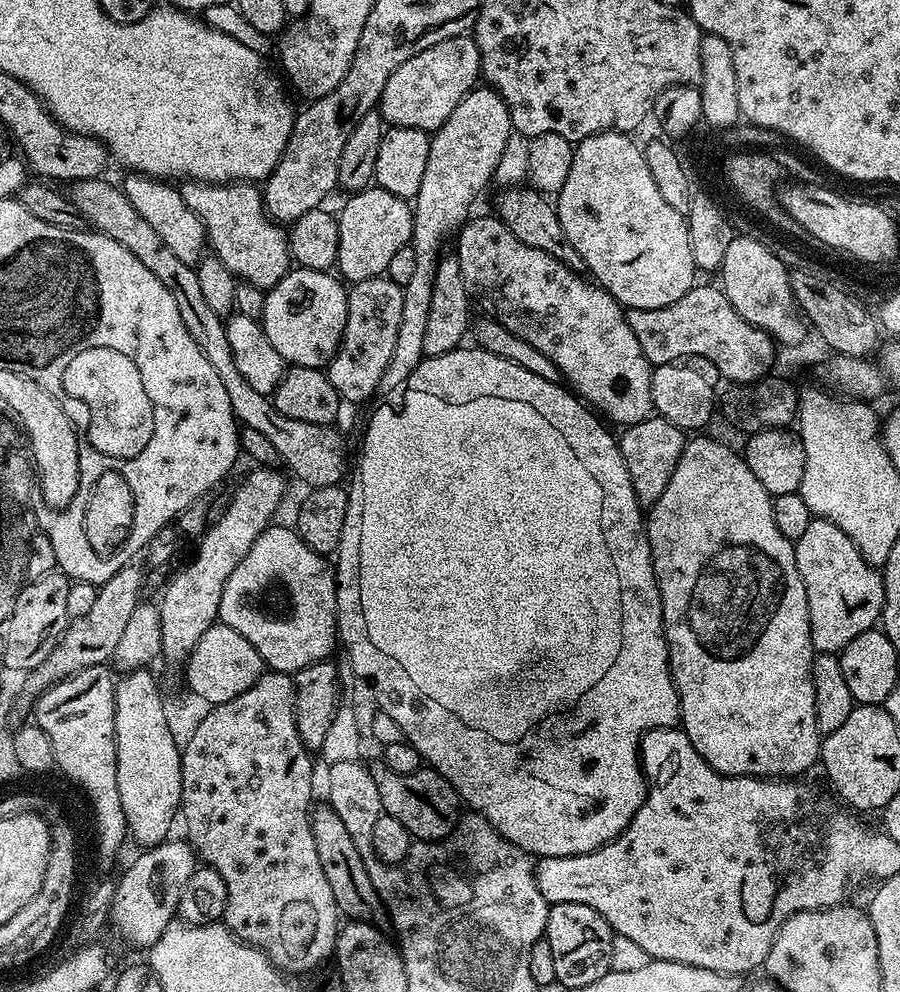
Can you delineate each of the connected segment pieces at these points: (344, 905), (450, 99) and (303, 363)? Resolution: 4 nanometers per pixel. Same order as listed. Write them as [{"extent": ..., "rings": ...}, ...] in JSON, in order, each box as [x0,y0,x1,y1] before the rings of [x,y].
[{"extent":[310,802,389,929],"rings":[[[327,802],[317,803],[310,815],[314,830],[314,846],[318,850],[318,862],[322,866],[322,874],[326,874],[326,882],[330,882],[330,890],[334,890],[334,902],[341,917],[366,922],[373,924],[375,928],[383,929],[389,923],[388,911],[384,909],[378,890],[374,890],[374,882],[370,882],[370,874],[366,874],[362,854],[358,854],[350,834],[346,834],[342,818],[334,814],[334,810]]]},{"extent":[378,34,480,132],"rings":[[[468,34],[454,36],[427,47],[422,53],[407,59],[400,67],[396,67],[380,95],[378,111],[385,123],[391,127],[422,129],[427,132],[436,131],[444,124],[446,118],[454,112],[458,102],[471,92],[480,78],[480,51],[475,39]]]},{"extent":[262,266,348,369],"rings":[[[296,266],[288,271],[274,287],[267,289],[264,297],[262,327],[266,338],[270,338],[270,346],[274,346],[274,350],[278,350],[278,354],[282,354],[282,358],[289,365],[297,368],[323,369],[332,361],[342,342],[348,313],[348,288],[332,275],[331,271],[319,272]]]}]

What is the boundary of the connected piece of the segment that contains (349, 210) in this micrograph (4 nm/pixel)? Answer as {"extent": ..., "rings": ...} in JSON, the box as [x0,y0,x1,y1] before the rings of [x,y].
{"extent":[336,186,412,284],"rings":[[[379,186],[353,192],[347,199],[338,211],[336,268],[345,281],[357,284],[366,278],[385,275],[390,258],[394,258],[398,250],[409,247],[412,238],[412,204]]]}

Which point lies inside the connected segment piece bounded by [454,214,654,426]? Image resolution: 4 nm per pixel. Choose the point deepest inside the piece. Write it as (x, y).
(578, 325)

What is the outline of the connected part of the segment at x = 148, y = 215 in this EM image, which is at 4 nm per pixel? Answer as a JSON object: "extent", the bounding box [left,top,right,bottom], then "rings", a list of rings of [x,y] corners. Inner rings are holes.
{"extent":[122,171,206,266],"rings":[[[129,171],[127,175],[128,177],[122,181],[122,187],[126,198],[130,198],[130,206],[134,206],[134,210],[138,210],[142,218],[146,218],[149,226],[154,226],[158,238],[162,238],[162,242],[170,246],[171,252],[178,259],[193,266],[199,264],[201,256],[206,252],[204,224],[200,220],[200,215],[190,210],[190,206],[186,206],[186,198],[182,198],[179,187],[171,188],[168,185],[171,183],[145,176],[142,172]]]}

